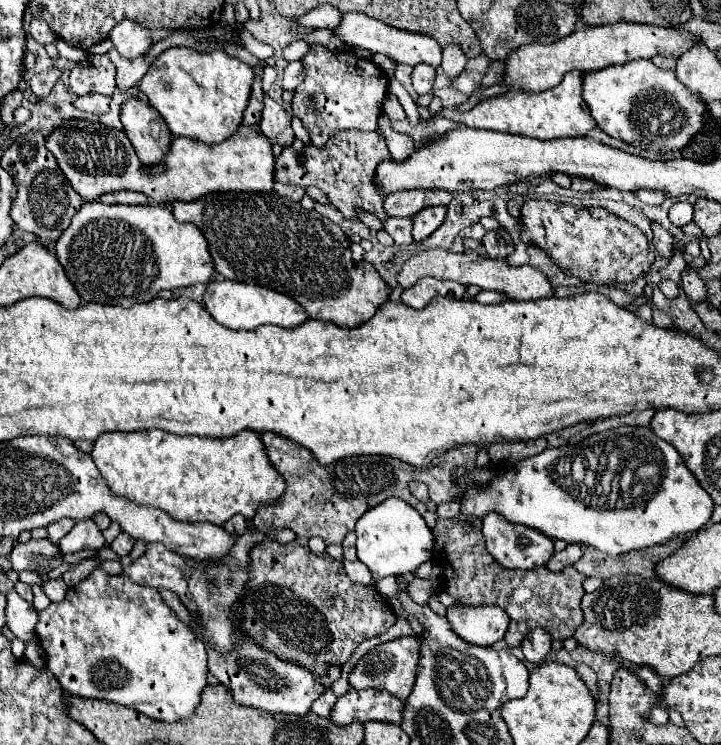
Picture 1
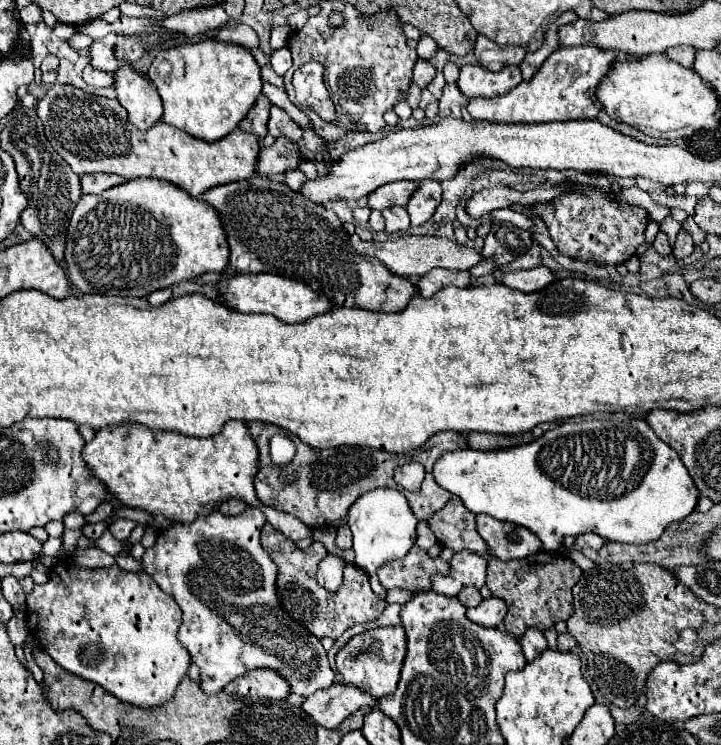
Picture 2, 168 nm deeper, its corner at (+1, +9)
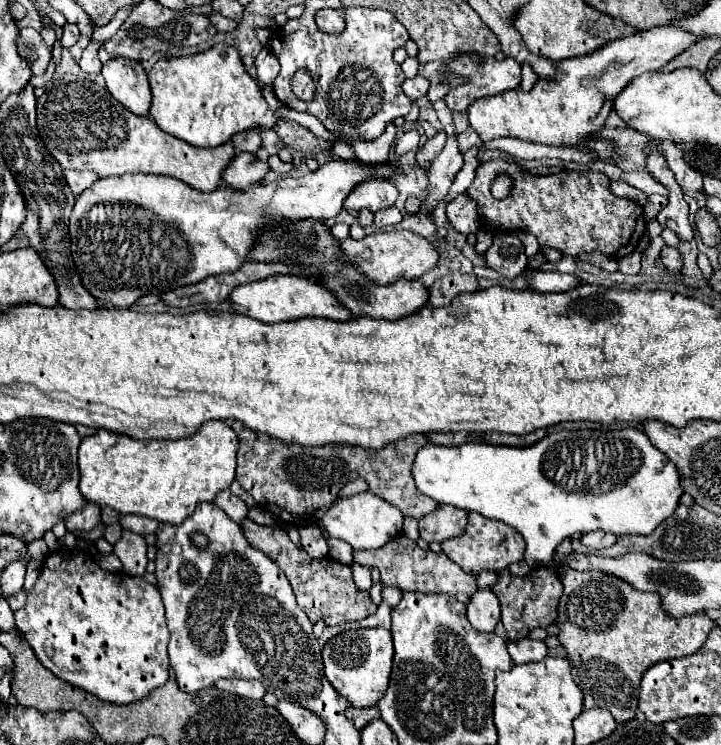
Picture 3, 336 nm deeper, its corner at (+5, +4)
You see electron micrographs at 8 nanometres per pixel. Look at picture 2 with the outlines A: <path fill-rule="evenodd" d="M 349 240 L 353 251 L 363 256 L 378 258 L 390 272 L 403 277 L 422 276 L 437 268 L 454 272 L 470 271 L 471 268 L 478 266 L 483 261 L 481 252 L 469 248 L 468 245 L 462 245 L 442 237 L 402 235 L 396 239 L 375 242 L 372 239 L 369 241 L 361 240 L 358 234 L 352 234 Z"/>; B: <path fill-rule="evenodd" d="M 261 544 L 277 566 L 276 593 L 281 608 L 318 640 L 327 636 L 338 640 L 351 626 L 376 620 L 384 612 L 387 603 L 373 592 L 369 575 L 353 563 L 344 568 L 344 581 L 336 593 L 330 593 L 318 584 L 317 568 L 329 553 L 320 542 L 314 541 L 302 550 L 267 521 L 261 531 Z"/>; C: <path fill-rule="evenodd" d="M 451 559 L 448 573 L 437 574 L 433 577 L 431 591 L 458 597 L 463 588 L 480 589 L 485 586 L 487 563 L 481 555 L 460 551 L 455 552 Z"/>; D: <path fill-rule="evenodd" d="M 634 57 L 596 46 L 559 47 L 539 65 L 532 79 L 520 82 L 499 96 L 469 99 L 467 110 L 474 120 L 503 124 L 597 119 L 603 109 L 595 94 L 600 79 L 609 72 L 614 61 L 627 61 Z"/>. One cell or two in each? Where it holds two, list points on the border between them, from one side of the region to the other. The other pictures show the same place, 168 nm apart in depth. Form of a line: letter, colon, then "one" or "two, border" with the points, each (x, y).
A: one
B: one
C: one
D: one

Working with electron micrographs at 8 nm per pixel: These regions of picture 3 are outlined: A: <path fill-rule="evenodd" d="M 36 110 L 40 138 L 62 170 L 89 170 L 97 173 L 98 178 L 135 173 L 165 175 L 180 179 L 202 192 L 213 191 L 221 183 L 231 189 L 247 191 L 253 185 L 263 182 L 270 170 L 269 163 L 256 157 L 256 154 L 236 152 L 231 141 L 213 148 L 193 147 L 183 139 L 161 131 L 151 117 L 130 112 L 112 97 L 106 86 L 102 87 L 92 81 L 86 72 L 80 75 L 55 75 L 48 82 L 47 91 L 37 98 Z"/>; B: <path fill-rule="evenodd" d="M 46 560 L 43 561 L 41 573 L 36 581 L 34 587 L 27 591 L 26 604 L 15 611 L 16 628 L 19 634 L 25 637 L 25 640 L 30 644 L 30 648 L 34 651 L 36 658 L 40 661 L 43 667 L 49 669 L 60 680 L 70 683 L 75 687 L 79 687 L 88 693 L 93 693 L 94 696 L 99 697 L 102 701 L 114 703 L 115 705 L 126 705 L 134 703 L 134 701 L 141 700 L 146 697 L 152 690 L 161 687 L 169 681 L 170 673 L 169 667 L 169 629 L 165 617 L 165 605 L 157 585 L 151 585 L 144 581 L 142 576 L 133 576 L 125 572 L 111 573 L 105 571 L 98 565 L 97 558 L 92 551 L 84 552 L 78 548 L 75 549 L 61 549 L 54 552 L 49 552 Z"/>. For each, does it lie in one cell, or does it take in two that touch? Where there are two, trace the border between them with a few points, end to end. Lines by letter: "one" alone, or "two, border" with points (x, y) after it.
A: two, border (236, 152), (223, 169), (222, 182)
B: one

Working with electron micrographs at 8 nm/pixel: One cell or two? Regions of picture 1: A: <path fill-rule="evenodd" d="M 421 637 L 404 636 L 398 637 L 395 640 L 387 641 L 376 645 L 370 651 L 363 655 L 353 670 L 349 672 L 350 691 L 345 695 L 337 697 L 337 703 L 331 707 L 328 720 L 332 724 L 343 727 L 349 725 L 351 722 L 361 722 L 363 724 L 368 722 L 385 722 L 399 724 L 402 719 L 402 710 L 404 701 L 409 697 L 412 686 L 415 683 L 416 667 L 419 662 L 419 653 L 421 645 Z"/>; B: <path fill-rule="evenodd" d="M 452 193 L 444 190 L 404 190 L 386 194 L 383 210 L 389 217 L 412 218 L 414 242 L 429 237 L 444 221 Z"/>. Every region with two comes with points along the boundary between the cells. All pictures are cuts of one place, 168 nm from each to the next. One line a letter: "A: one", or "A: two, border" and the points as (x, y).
A: two, border (350, 688), (384, 688), (403, 702)
B: two, border (445, 206), (439, 204), (421, 208), (412, 218)

